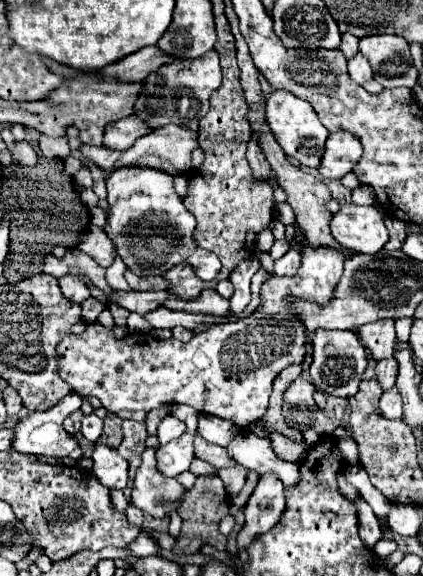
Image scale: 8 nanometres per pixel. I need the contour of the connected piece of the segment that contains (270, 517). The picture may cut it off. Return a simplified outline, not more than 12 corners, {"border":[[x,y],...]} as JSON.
{"border":[[262,474],[238,532],[244,550],[275,526],[285,508],[282,482]]}

